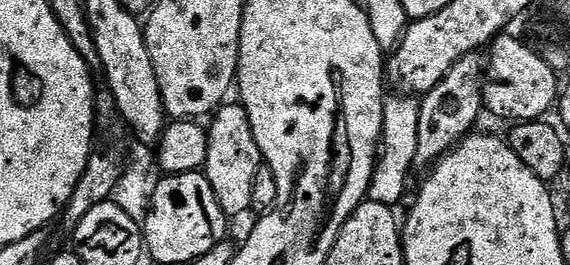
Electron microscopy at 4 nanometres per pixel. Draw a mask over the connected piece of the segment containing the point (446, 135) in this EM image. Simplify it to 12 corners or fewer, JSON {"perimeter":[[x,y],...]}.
{"perimeter":[[468,54],[419,99],[414,167],[477,129],[486,62]]}

